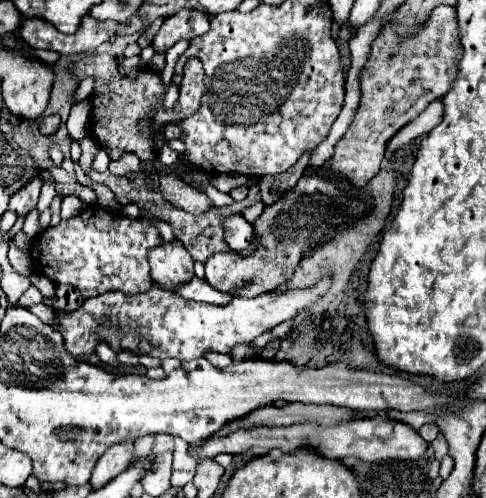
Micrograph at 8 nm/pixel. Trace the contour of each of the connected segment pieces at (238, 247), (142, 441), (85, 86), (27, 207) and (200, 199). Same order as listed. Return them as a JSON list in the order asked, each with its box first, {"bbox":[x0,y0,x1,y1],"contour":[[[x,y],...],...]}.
[{"bbox":[222,214,254,252],"contour":[[[230,214],[228,218],[224,218],[222,228],[224,228],[224,240],[234,252],[246,250],[254,238],[252,226],[250,222],[244,220],[242,214]]]},{"bbox":[136,434,156,456],"contour":[[[146,434],[146,436],[136,438],[136,456],[148,454],[152,450],[152,446],[154,446],[154,440],[156,440],[154,434]]]},{"bbox":[73,77,94,102],"contour":[[[88,77],[87,79],[83,80],[79,87],[76,89],[73,98],[80,102],[89,97],[93,90],[94,79],[92,77]]]},{"bbox":[10,176,42,216],"contour":[[[36,176],[36,180],[30,180],[24,188],[20,188],[20,192],[16,192],[12,196],[10,210],[14,210],[18,216],[26,216],[30,210],[36,208],[40,188],[42,188],[42,180],[40,180],[40,176]]]},{"bbox":[160,174,212,212],"contour":[[[166,174],[162,178],[160,192],[162,192],[164,200],[168,200],[176,208],[186,208],[186,212],[206,212],[212,206],[204,192],[184,184],[174,174]]]}]

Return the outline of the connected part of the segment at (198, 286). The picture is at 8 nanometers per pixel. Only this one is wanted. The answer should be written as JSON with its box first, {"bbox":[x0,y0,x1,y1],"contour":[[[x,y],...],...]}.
{"bbox":[176,276,230,304],"contour":[[[196,276],[190,280],[190,284],[182,284],[180,288],[176,288],[176,294],[182,298],[192,298],[198,302],[212,302],[212,304],[226,304],[230,300],[228,294],[212,290],[204,280]]]}

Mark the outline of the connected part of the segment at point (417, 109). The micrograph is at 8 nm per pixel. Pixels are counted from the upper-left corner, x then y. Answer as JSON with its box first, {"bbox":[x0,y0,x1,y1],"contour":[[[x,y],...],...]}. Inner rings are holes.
{"bbox":[328,4,462,186],"contour":[[[440,4],[420,24],[418,32],[402,36],[398,24],[388,24],[372,42],[370,56],[360,72],[360,106],[348,132],[338,140],[328,172],[354,186],[366,186],[378,174],[388,142],[400,128],[414,120],[430,102],[448,94],[456,80],[462,56],[456,6]]]}

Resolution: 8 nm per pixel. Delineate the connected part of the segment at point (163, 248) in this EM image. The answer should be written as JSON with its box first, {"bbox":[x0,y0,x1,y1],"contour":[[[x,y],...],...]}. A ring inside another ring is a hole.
{"bbox":[148,240,194,290],"contour":[[[180,240],[162,242],[152,248],[152,252],[148,252],[148,262],[154,284],[164,290],[172,290],[194,276],[194,260]]]}

